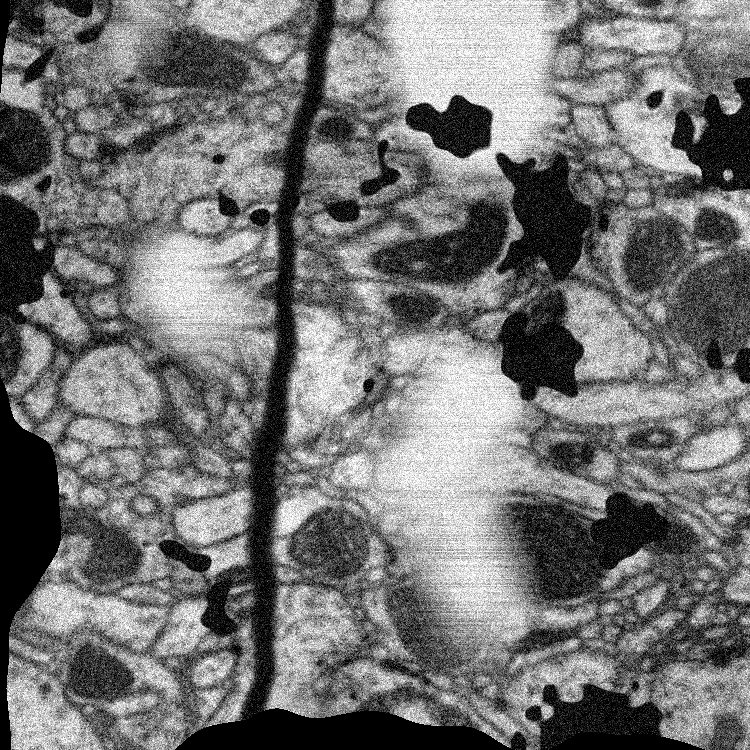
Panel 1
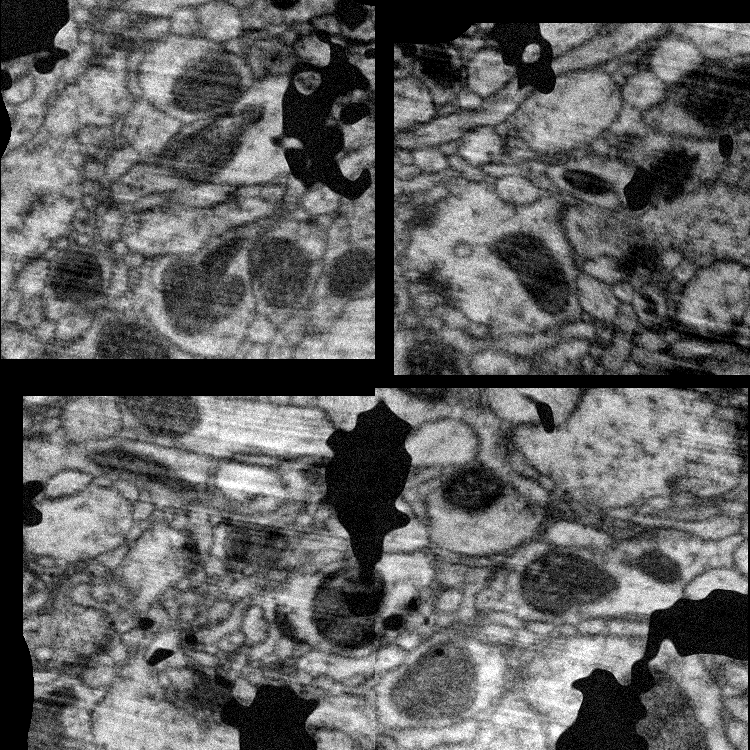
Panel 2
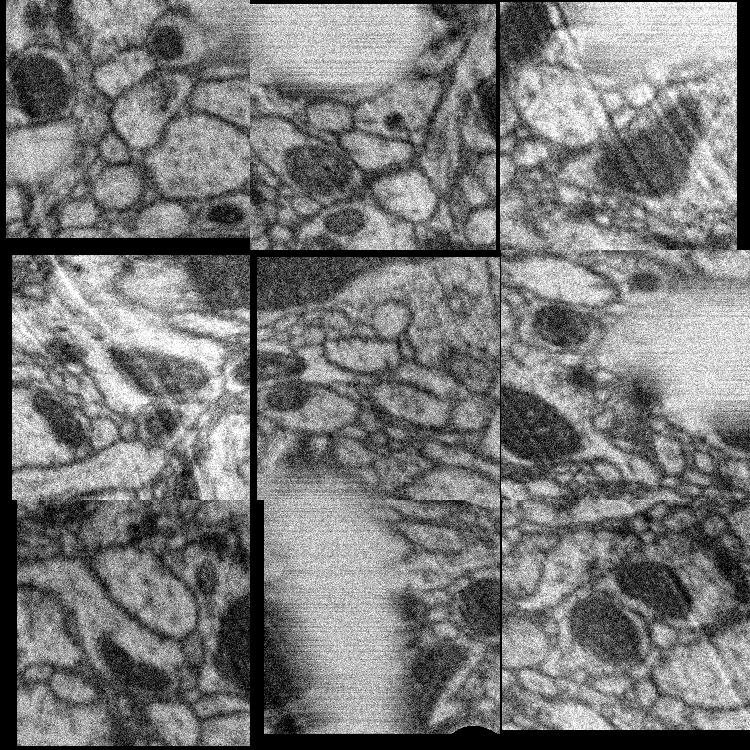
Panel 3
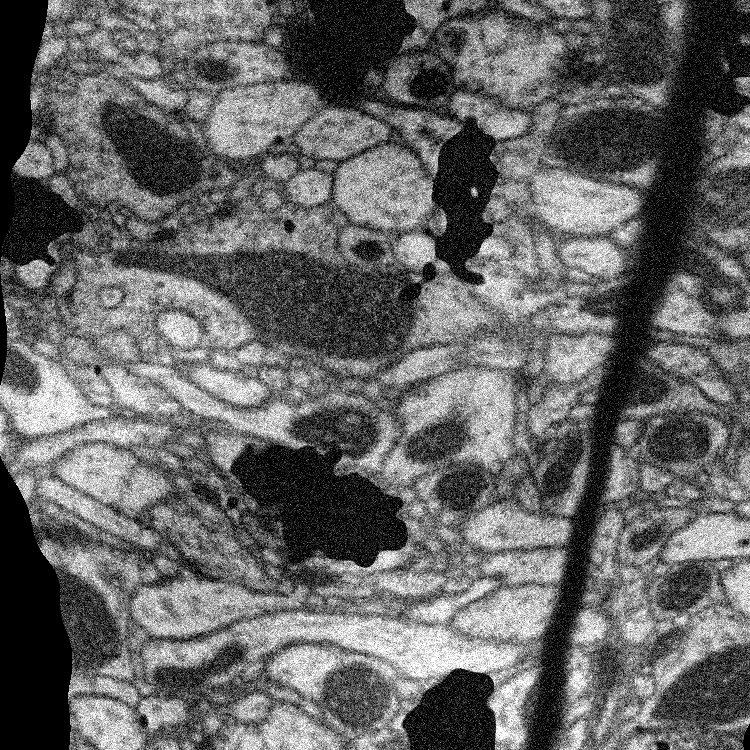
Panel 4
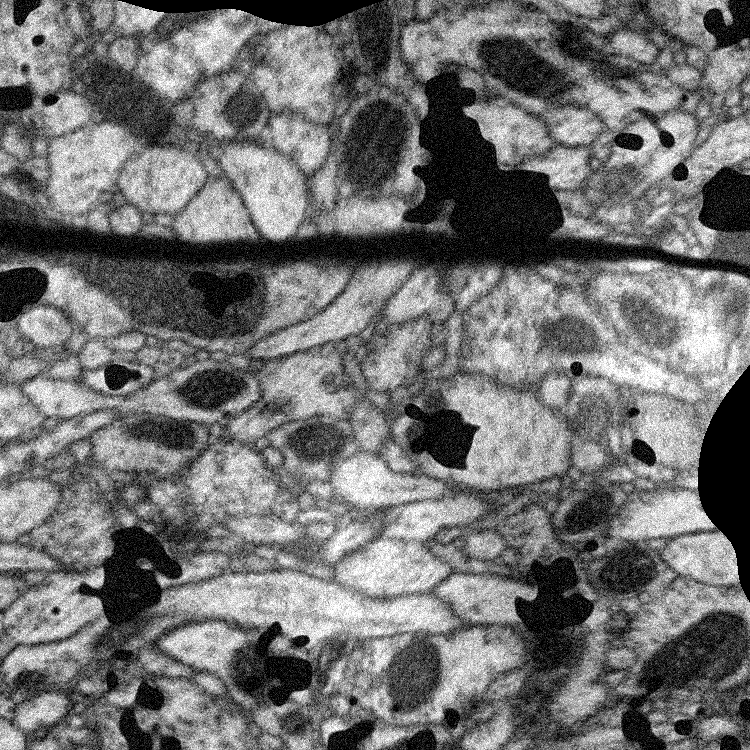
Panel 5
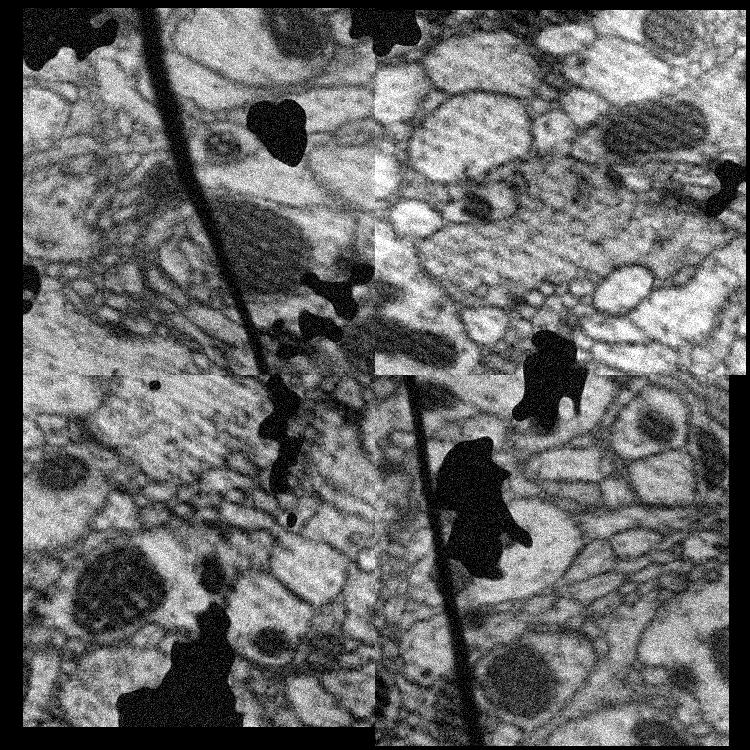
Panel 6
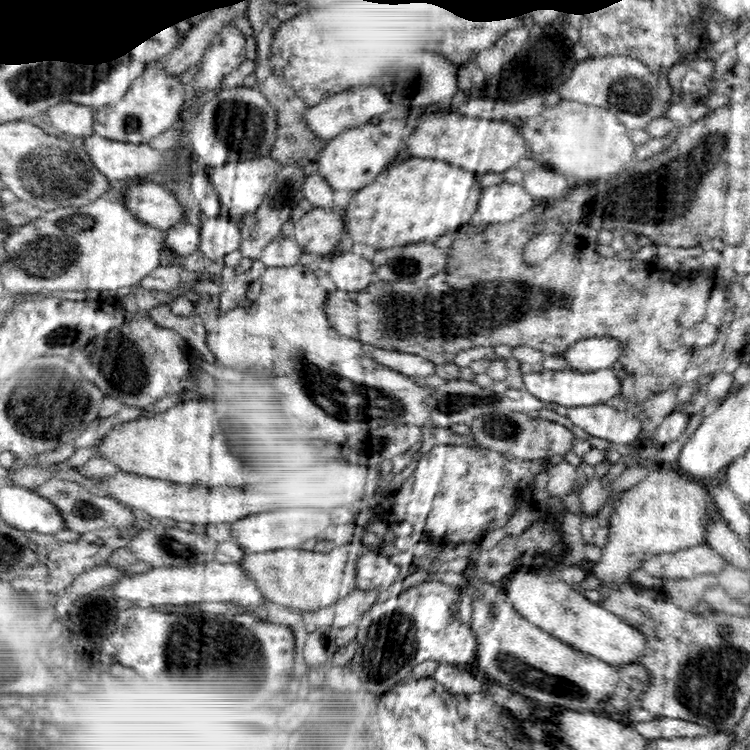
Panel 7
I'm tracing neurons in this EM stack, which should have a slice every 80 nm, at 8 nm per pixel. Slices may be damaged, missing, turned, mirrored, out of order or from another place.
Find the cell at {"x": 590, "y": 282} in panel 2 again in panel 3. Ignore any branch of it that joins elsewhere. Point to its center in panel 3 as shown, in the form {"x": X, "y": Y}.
{"x": 221, "y": 328}

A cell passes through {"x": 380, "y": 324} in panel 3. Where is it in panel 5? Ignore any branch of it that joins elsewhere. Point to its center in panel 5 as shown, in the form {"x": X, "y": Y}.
{"x": 45, "y": 326}

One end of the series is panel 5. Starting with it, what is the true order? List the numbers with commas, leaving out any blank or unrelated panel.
5, 4, 3, 7, 1, 6, 2

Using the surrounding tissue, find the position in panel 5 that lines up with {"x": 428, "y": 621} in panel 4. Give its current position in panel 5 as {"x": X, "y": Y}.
{"x": 304, "y": 577}

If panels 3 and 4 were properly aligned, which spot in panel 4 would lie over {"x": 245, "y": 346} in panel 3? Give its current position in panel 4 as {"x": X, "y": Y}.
{"x": 362, "y": 406}

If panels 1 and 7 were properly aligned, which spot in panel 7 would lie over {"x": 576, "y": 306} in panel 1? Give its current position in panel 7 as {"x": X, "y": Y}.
{"x": 207, "y": 423}

